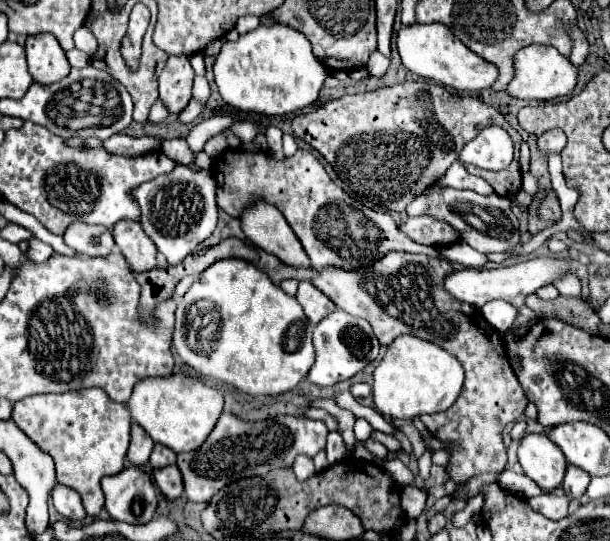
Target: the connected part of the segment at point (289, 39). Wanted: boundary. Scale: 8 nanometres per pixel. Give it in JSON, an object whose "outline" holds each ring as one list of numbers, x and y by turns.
{"outline":[[275,22,273,26,263,26,259,24,259,28,239,36,237,42,225,42,215,66,215,82,219,86,219,94,223,96,223,100,239,110,245,112,259,112,259,114,289,114,295,110,301,110,305,106,311,106,317,96,319,90,327,78,327,68,315,58,313,50,311,50,311,42,307,40,307,36,287,24,279,24]]}

